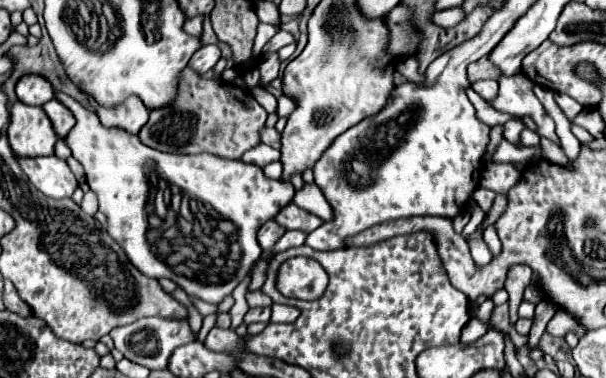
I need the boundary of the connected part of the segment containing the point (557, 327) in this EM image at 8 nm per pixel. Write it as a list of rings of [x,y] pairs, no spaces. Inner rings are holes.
[[[558,310],[553,318],[548,322],[546,326],[546,330],[552,336],[565,336],[569,332],[574,332],[579,338],[581,338],[584,334],[586,329],[577,324],[577,322],[570,317],[563,310]]]

